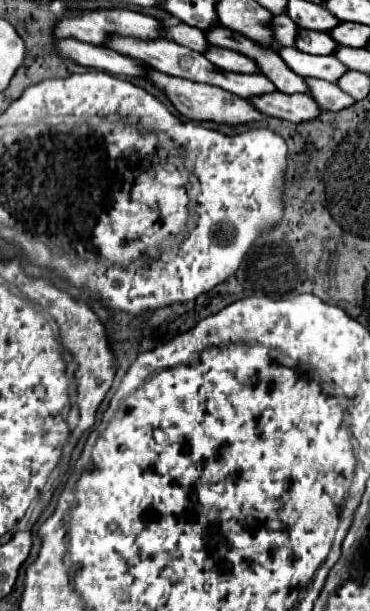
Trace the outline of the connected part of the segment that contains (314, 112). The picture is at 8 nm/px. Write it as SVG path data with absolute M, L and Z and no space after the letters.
M265 93L261 97L249 97L253 107L269 117L279 117L291 123L301 123L315 119L319 115L319 105L307 93Z

